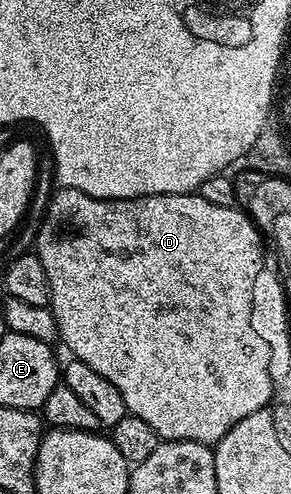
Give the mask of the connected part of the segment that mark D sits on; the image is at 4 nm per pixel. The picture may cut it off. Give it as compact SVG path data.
M60 188L53 194L52 201L48 204L48 213L45 214L44 221L41 222L40 229L36 232L34 251L42 262L42 267L46 269L46 282L50 286L48 307L52 309L54 314L59 343L64 343L72 351L71 355L75 359L86 362L86 366L91 366L97 374L102 374L102 378L106 378L109 382L114 382L114 386L118 389L118 394L122 394L122 402L126 402L128 415L142 418L142 422L146 422L151 426L160 435L161 440L189 440L190 442L202 442L203 444L214 446L235 424L242 422L242 418L246 418L250 414L265 408L265 400L269 395L268 372L264 372L264 368L268 368L268 352L264 352L264 344L260 344L260 340L256 340L256 336L252 336L252 328L248 328L248 292L252 292L252 276L256 276L256 260L266 259L266 252L264 249L260 249L260 244L262 245L262 237L256 225L248 219L247 212L239 207L214 206L211 202L206 202L206 198L202 198L199 194L139 196L133 200L99 200L98 198L90 198L90 194L82 194L82 190Z

